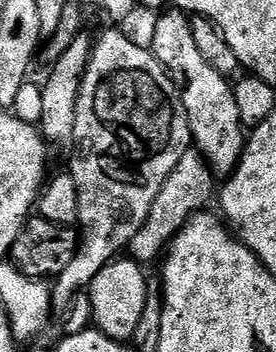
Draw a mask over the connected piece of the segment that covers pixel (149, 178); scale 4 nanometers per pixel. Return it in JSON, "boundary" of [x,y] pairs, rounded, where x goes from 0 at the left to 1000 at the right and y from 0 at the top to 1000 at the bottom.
{"boundary":[[[409,77],[409,82],[388,85],[366,108],[355,102],[286,259],[286,304],[272,315],[272,384],[257,403],[257,426],[264,423],[257,494],[283,543],[283,616],[275,636],[286,642],[286,693],[272,713],[272,736],[257,736],[257,747],[243,747],[243,770],[217,776],[188,801],[185,830],[192,835],[196,881],[214,884],[214,878],[243,875],[275,849],[279,832],[304,835],[319,824],[322,807],[337,801],[344,781],[359,781],[359,770],[373,770],[373,759],[388,759],[406,741],[428,739],[431,724],[464,710],[475,679],[489,679],[504,645],[518,645],[518,634],[547,599],[547,577],[562,577],[562,554],[576,554],[583,526],[605,509],[605,497],[620,497],[620,486],[634,486],[634,463],[649,463],[649,452],[663,452],[663,440],[688,420],[688,412],[681,327],[667,315],[641,241],[612,219],[612,207],[594,188],[554,162],[543,142],[489,134],[489,125],[475,122],[471,111],[449,105],[435,80]]]}

